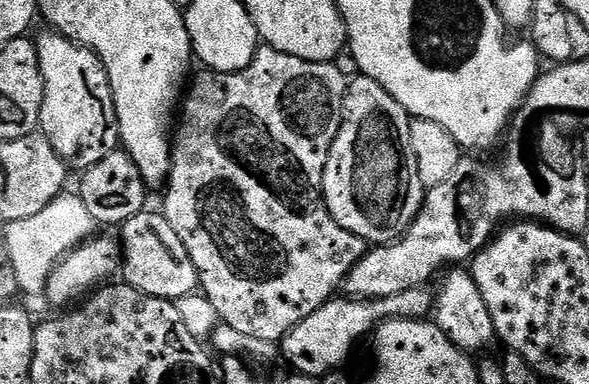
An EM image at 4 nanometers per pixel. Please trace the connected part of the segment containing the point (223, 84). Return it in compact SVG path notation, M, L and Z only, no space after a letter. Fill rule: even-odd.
M263 46L260 47L249 66L240 72L217 73L203 70L196 80L194 77L190 81L186 89L185 99L182 101L181 111L177 116L177 127L173 132L171 172L167 175L165 191L162 193L164 196L161 211L169 222L169 226L173 226L177 238L181 238L185 250L189 250L193 258L193 266L199 275L199 288L207 295L212 310L220 316L218 319L222 323L233 327L238 333L249 334L250 337L262 340L282 341L283 337L289 334L289 330L297 326L297 322L309 318L313 310L327 303L336 295L337 290L342 289L348 270L357 266L359 259L369 251L366 240L345 230L331 217L323 197L325 166L329 158L329 150L337 138L343 121L343 103L347 97L349 83L348 77L343 77L339 66L335 62L314 64L308 60L278 52L276 48Z

